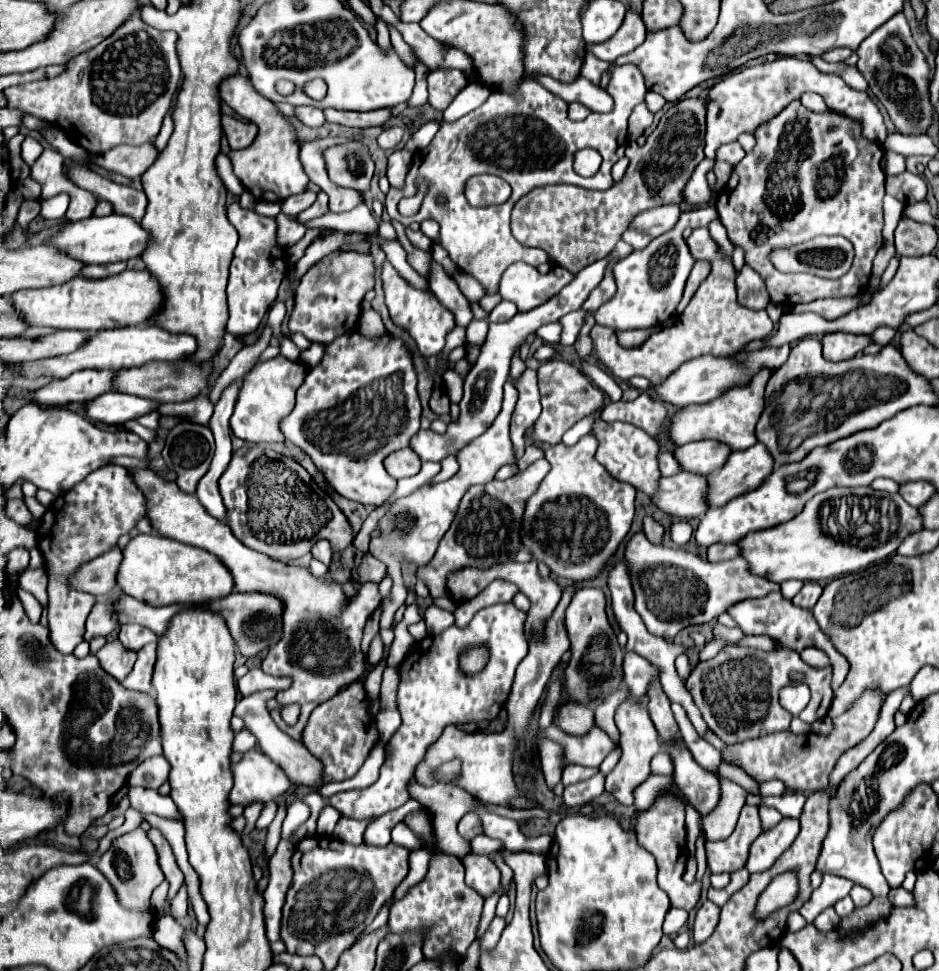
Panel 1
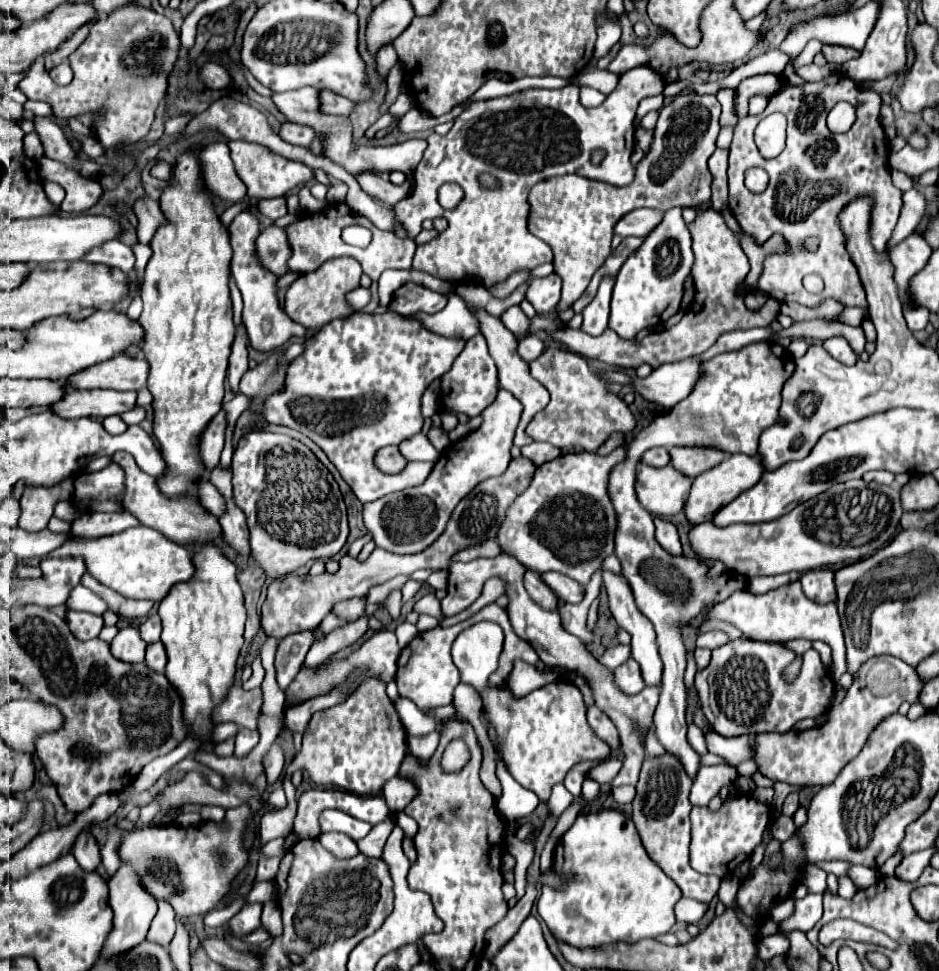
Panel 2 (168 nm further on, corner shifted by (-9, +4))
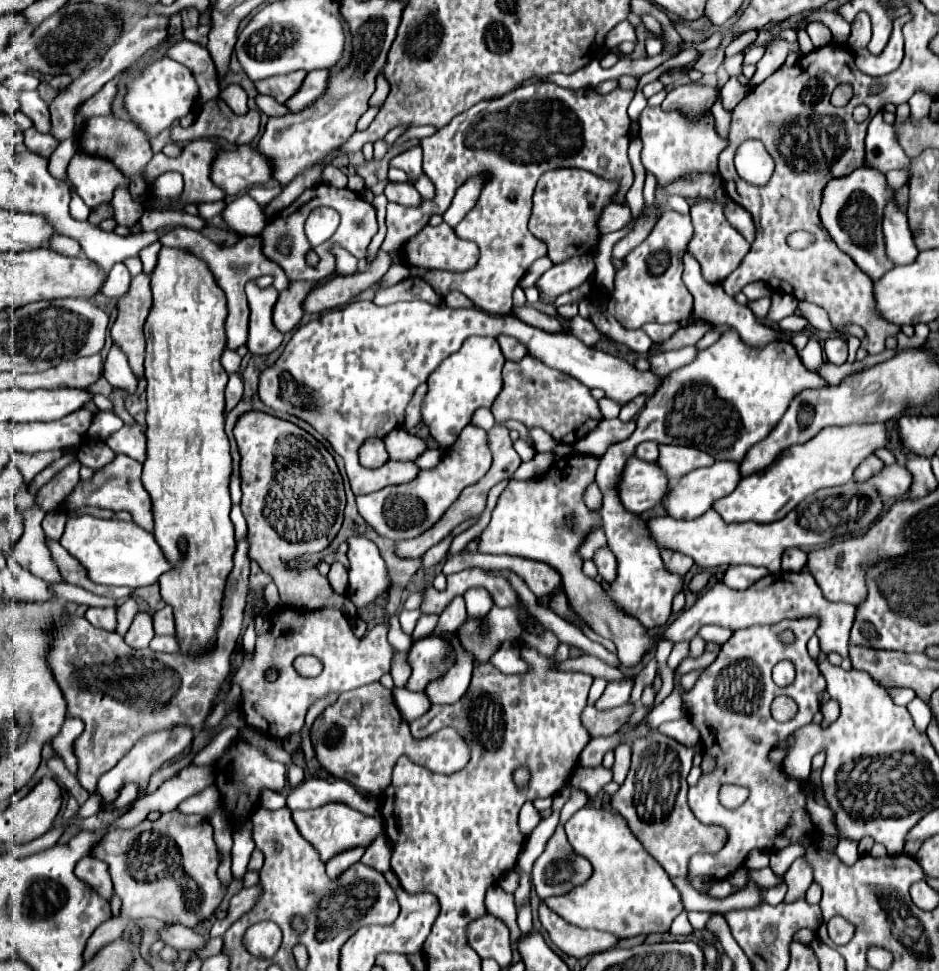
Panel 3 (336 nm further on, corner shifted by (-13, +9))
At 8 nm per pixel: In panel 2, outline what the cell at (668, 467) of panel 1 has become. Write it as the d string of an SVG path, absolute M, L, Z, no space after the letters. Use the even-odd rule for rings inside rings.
M653 448L653 450L647 450L641 458L643 464L649 464L649 466L655 466L655 468L663 468L669 464L669 450L667 448Z

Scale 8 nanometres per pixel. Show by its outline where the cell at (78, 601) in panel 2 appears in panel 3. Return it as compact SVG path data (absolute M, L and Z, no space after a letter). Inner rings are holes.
M34 504L25 508L24 512L24 533L21 539L13 545L13 559L31 571L33 575L59 583L63 581L57 565L53 563L47 547L45 547L46 536L41 527L41 522L46 515L40 508Z

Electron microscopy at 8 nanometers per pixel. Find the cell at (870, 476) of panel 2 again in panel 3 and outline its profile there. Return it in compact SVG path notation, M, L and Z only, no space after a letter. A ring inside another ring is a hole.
M867 457L857 469L855 469L855 475L853 475L853 481L865 481L867 477L871 477L873 473L877 473L879 469L883 467L883 461L879 457Z

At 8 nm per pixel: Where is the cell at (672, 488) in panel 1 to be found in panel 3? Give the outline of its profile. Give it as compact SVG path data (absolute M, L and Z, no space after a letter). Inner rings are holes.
M629 457L617 485L621 505L629 513L643 513L661 503L667 493L667 475L661 473L657 463L647 463L637 457Z

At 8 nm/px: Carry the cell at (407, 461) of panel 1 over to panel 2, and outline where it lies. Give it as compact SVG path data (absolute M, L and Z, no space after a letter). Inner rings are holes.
M385 446L377 452L375 456L375 464L381 472L387 472L387 474L399 474L405 466L407 466L409 460L401 458L401 452L397 446Z

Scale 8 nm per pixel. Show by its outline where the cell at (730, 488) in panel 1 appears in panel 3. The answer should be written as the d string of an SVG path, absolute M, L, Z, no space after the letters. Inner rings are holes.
M717 461L715 465L711 467L705 467L705 469L695 469L687 475L683 475L679 479L679 483L671 485L669 487L669 495L663 497L663 507L667 511L669 517L673 519L695 519L703 513L707 513L711 509L711 503L729 495L737 483L741 481L741 475L739 475L739 463L735 461Z

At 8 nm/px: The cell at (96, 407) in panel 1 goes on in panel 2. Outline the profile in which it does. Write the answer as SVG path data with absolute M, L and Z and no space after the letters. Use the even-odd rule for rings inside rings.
M73 390L67 392L53 410L63 418L107 418L133 410L137 404L137 392L117 390Z

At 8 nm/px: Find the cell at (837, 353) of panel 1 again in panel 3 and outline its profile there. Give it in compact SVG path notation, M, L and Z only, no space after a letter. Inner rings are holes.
M829 337L825 339L825 355L829 363L843 365L847 361L847 341L843 337Z

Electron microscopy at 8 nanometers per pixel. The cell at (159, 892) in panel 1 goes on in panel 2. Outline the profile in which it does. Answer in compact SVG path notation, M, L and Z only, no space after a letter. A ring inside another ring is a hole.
M161 900L159 902L159 912L151 922L147 940L157 942L157 944L167 948L169 942L173 940L173 936L175 936L175 910L167 900Z

